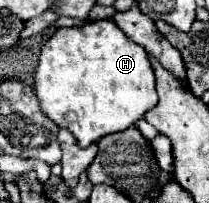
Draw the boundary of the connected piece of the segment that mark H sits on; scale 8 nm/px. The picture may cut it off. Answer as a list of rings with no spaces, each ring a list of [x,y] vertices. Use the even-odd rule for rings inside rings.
[[[91,21],[81,27],[61,27],[55,35],[41,47],[39,67],[35,71],[35,95],[45,117],[61,129],[67,129],[81,147],[89,147],[105,135],[125,131],[135,121],[139,121],[145,111],[157,105],[155,75],[147,53],[141,45],[127,39],[127,35],[111,21]]]

